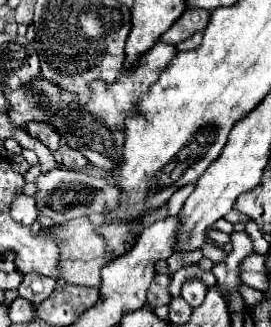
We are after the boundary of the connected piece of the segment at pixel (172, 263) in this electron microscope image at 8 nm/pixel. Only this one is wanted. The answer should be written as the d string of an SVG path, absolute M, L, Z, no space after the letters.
M192 251L192 253L176 253L176 255L172 255L166 263L168 263L168 269L170 269L170 273L168 273L168 277L172 279L172 275L178 271L178 269L182 269L182 267L186 267L186 265L194 265L194 263L198 263L202 259L202 251Z

